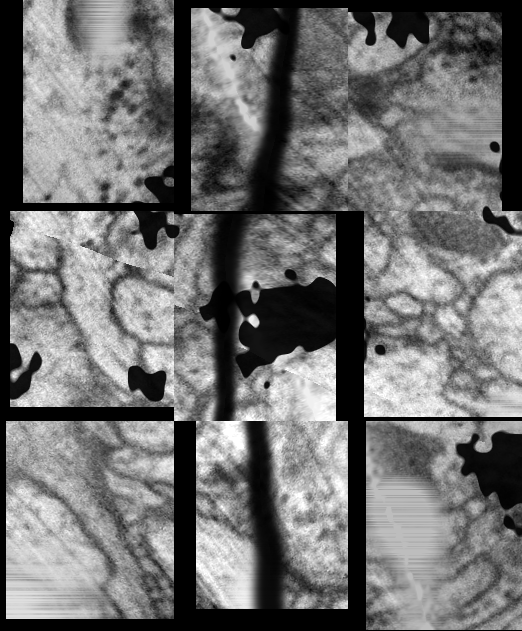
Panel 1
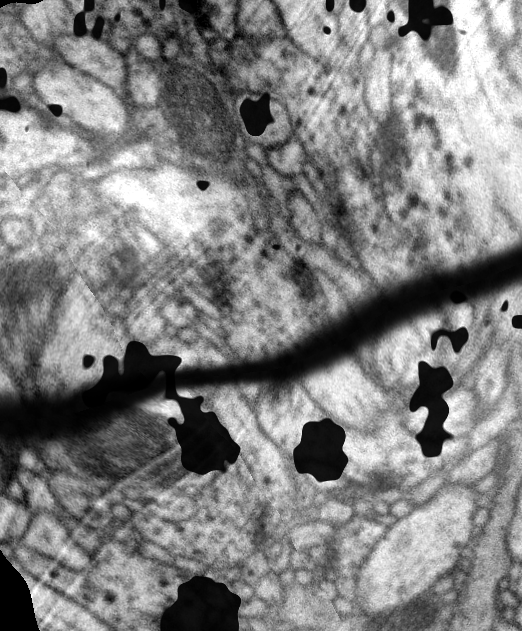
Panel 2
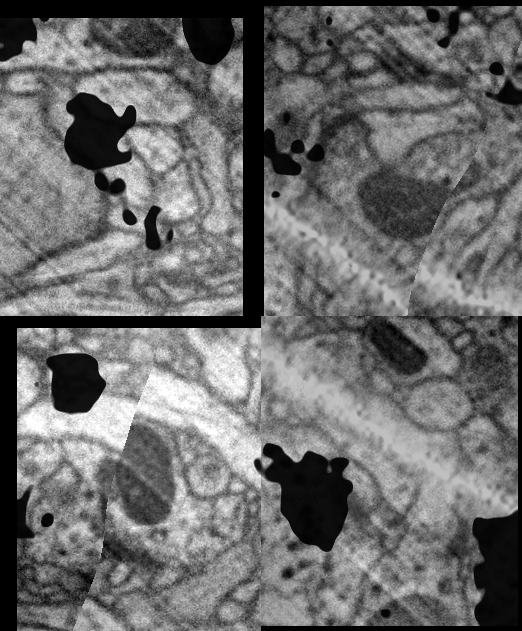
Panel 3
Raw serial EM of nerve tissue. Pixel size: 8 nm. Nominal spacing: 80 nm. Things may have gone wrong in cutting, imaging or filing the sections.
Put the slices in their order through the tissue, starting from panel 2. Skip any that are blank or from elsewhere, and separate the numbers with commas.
2, 1, 3

